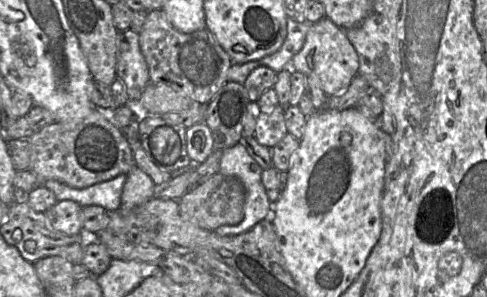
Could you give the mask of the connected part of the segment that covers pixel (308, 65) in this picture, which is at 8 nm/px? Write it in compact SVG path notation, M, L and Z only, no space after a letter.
M324 17L318 22L310 24L303 48L292 58L290 68L305 76L315 76L324 93L327 96L334 96L347 90L358 74L359 58L345 30L338 27L329 18Z

